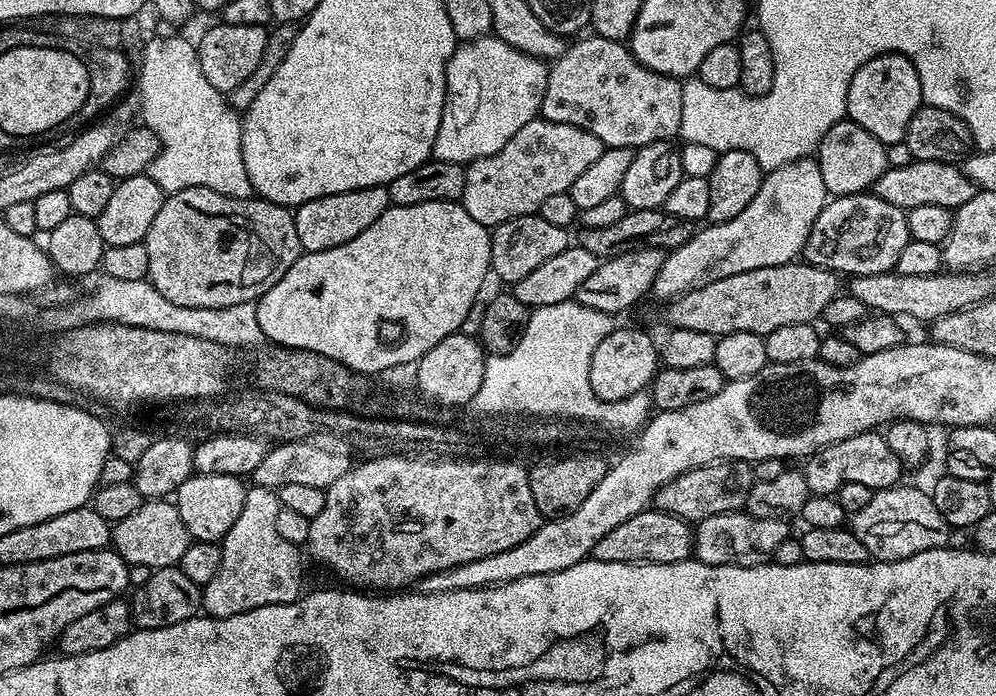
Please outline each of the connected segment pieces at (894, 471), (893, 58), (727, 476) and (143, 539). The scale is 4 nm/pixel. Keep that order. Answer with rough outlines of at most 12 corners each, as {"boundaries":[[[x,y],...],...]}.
{"boundaries":[[[876,430],[813,452],[803,464],[814,496],[846,482],[901,483],[900,459]],[[899,53],[868,60],[847,117],[885,146],[922,106],[921,79]],[[744,462],[707,464],[656,492],[655,507],[689,522],[743,509]],[[168,498],[145,499],[115,521],[126,563],[179,565],[189,543]]]}

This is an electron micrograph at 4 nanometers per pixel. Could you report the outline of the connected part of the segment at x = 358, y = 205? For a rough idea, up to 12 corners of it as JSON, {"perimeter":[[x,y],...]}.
{"perimeter":[[387,187],[326,194],[294,212],[304,252],[334,250],[390,207]]}

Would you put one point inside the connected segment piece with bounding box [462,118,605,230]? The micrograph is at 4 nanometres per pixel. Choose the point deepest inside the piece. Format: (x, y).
(545, 158)

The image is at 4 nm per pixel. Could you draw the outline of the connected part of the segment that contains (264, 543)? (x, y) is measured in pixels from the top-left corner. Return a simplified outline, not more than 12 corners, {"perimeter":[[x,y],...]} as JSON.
{"perimeter":[[248,488],[202,588],[209,616],[300,599],[279,495]]}

